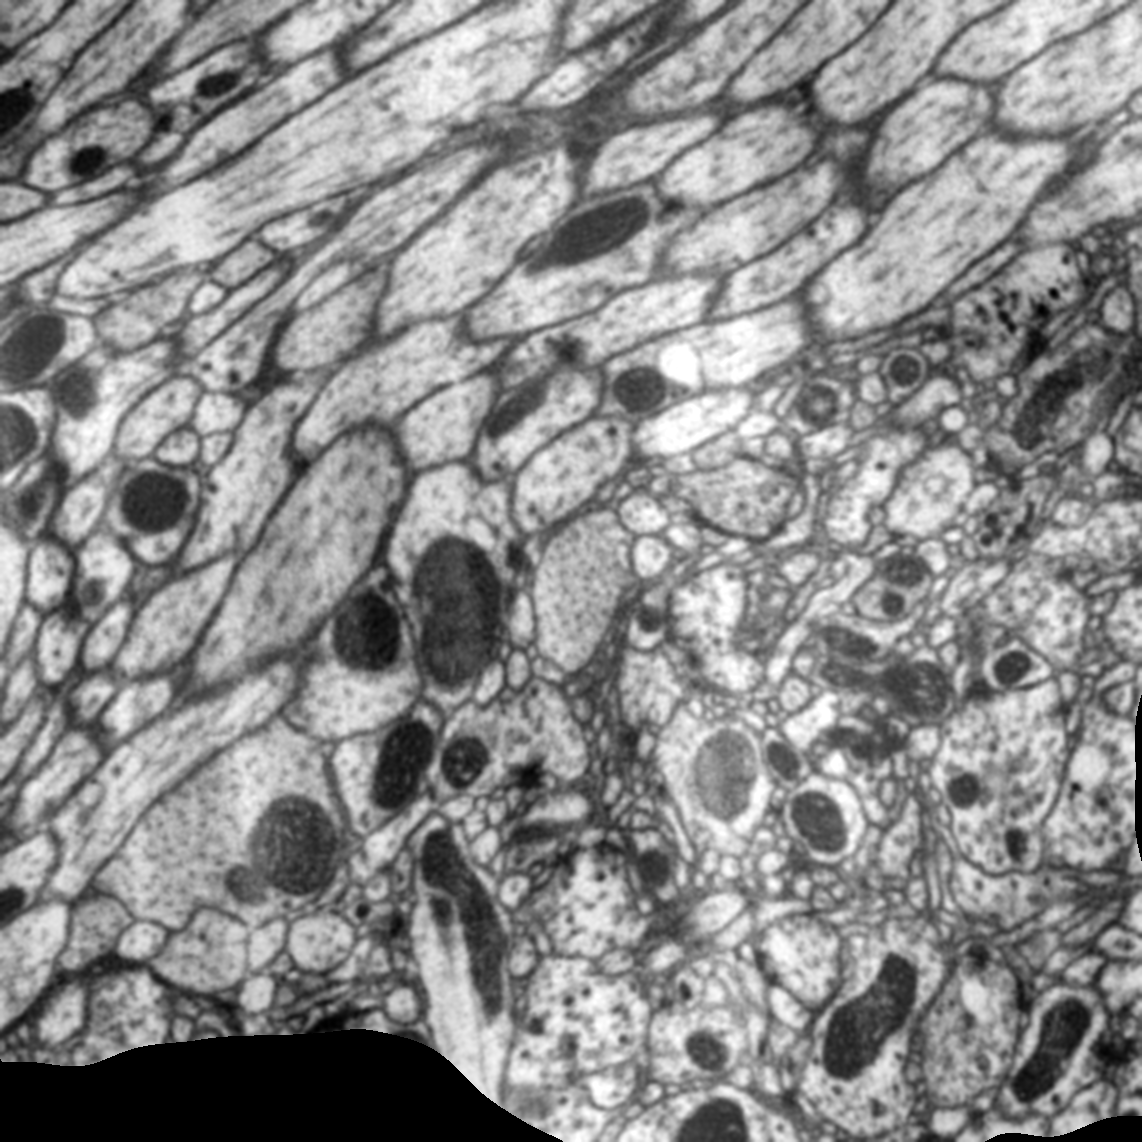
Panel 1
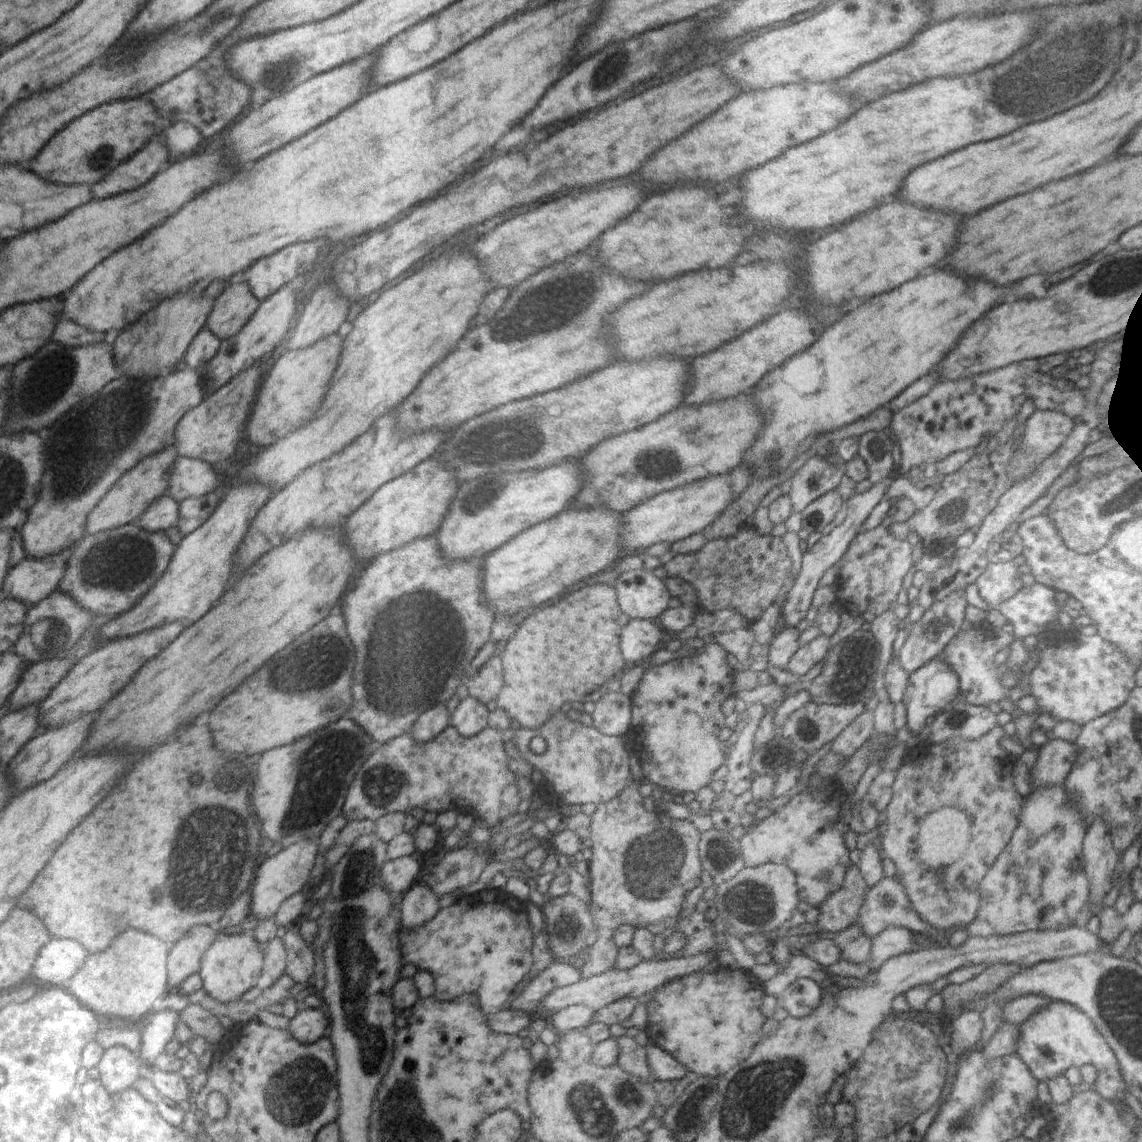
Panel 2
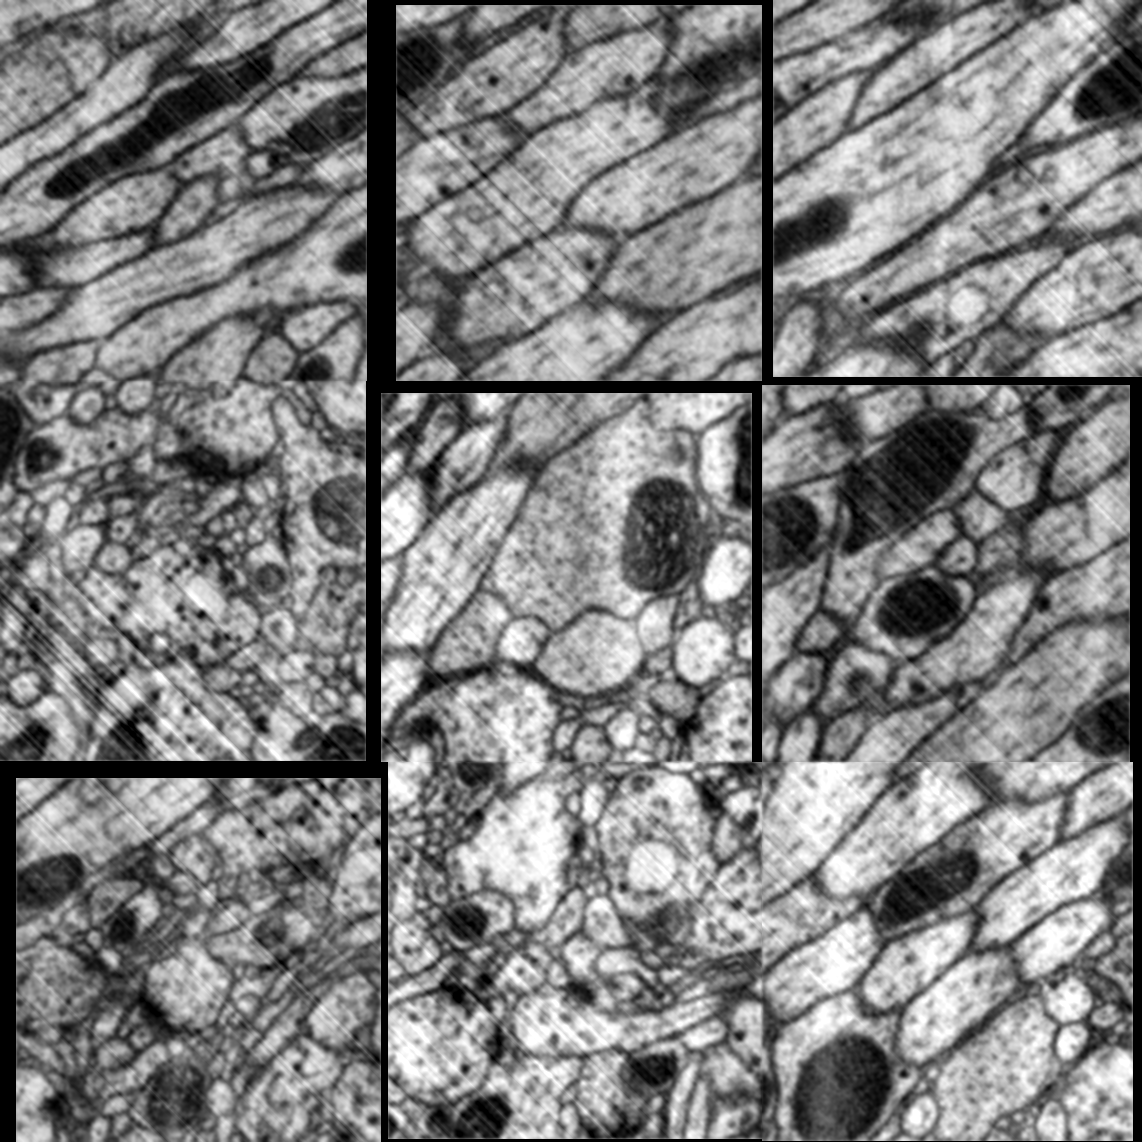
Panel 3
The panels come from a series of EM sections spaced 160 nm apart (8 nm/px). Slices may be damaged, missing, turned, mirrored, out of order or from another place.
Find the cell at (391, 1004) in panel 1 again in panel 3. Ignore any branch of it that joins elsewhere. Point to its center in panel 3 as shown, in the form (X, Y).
(25, 687)

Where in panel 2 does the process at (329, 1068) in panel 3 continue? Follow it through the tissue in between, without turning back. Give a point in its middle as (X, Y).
(933, 688)

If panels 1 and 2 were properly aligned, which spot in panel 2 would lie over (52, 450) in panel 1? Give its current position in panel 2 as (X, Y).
(36, 509)

